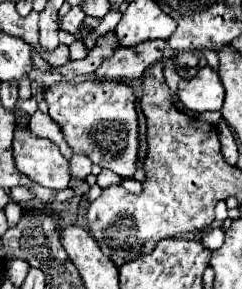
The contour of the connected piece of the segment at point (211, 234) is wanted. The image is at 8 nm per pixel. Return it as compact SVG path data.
M217 227L217 229L209 229L209 231L205 233L205 237L201 239L201 243L203 243L207 249L215 251L215 249L223 243L223 229L221 229L221 227Z

